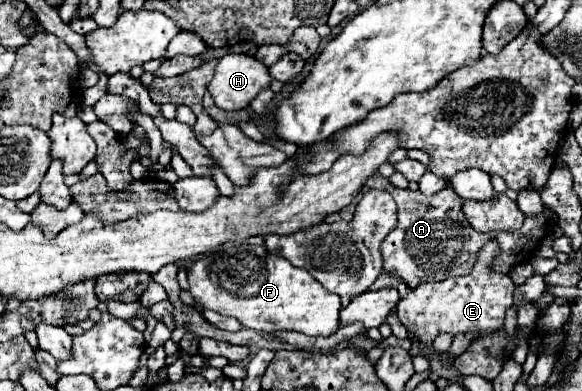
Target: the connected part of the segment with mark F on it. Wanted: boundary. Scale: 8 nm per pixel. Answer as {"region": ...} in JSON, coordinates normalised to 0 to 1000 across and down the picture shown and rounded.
{"region":[[[387,621],[321,683],[325,749],[345,790],[404,811],[418,836],[445,847],[510,847],[562,862],[582,841],[582,754],[562,744],[531,693],[462,647],[455,632]]]}

